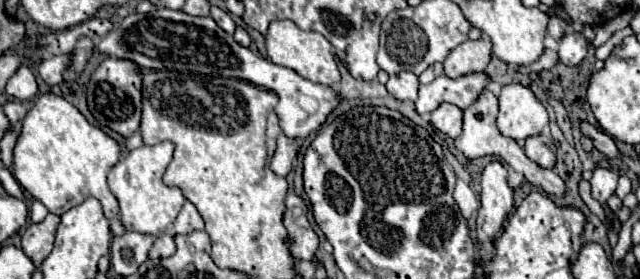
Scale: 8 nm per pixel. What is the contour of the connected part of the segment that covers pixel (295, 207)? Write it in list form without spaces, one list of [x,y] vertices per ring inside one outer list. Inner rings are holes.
[[[295,190],[287,194],[285,206],[287,206],[287,212],[283,216],[283,222],[289,230],[289,236],[293,238],[291,254],[299,260],[311,260],[317,252],[319,238],[307,220],[309,206],[305,204],[305,200]]]

